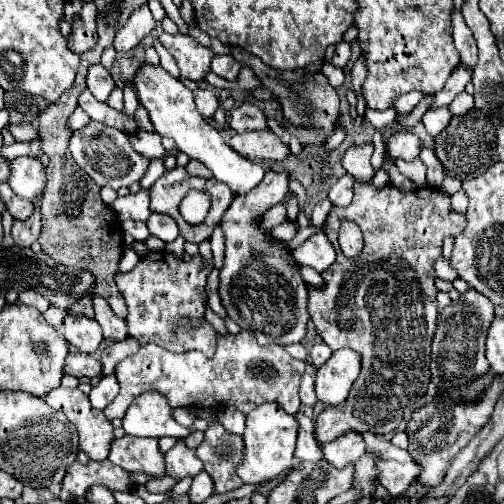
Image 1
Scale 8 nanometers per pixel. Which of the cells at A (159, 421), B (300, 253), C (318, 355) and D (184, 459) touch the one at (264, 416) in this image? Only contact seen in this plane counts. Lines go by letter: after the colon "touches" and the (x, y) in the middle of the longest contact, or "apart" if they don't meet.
A: apart
B: apart
C: apart
D: apart

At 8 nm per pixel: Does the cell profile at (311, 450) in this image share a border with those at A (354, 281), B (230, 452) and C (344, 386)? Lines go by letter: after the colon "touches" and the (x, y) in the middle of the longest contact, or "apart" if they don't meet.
A: touches (315, 435)
B: apart
C: apart

